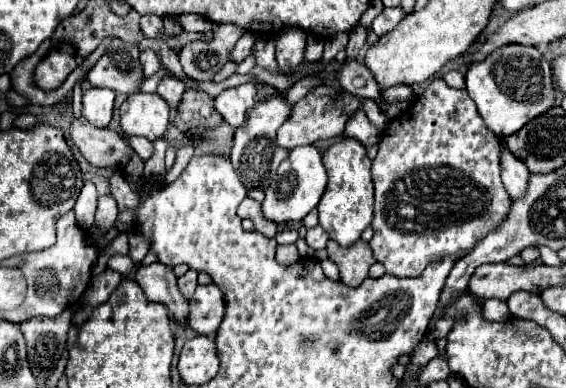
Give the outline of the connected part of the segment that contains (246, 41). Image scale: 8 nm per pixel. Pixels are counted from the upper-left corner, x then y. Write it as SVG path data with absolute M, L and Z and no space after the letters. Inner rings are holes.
M244 34L238 42L236 42L236 48L234 48L234 54L232 54L232 60L236 62L242 62L250 52L252 52L252 46L254 46L254 36L252 34Z

